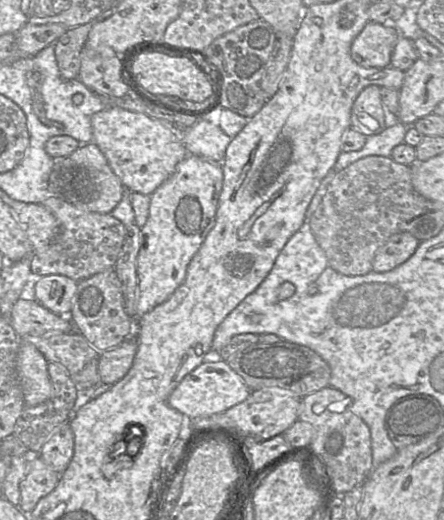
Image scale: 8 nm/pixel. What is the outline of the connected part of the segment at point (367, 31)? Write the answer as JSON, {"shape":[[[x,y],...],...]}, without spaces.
{"shape":[[[368,21],[351,44],[351,57],[362,67],[390,66],[391,55],[400,32],[393,24]]]}

